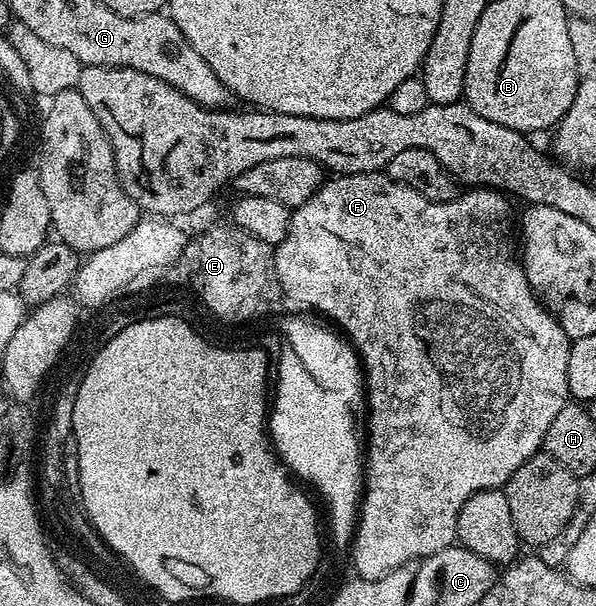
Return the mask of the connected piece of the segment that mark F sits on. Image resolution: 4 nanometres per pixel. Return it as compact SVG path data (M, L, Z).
M381 171L375 173L347 173L337 175L332 179L326 180L321 188L318 189L317 193L311 195L311 199L307 199L307 203L303 203L299 208L292 210L287 235L272 250L274 269L277 272L278 283L284 296L289 301L293 300L295 304L302 305L305 308L302 310L312 311L314 314L320 315L322 318L332 322L344 336L348 337L354 349L357 351L357 356L361 358L367 386L369 441L367 437L367 460L364 462L364 496L360 501L359 520L352 540L357 544L357 564L355 565L360 568L362 576L367 581L379 579L383 575L387 575L404 565L417 563L422 558L435 555L436 552L443 551L444 548L454 544L457 541L457 520L459 519L459 511L463 507L463 503L471 495L475 495L484 489L500 489L504 487L511 479L511 475L515 475L515 471L519 471L519 467L523 467L523 463L527 463L527 459L531 459L544 446L547 427L551 427L551 422L555 419L555 415L559 415L559 411L563 411L563 407L570 400L569 388L567 387L567 359L569 358L571 338L565 334L563 327L559 327L559 323L555 318L545 310L544 305L537 300L537 296L531 291L531 287L527 283L525 266L519 260L518 250L515 248L515 245L513 249L512 243L509 242L508 200L510 201L510 198L504 192L496 189L473 187L468 191L462 192L458 197L450 201L432 201L423 195L419 195L419 191L415 191L403 183L395 183Z

